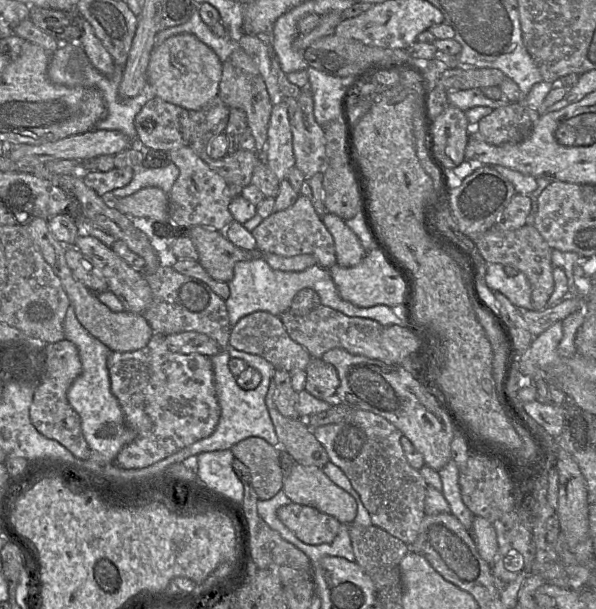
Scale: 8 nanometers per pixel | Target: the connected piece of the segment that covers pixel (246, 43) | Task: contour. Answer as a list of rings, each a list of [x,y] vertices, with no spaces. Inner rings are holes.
[[[243,35],[238,41],[240,47],[253,59],[266,84],[272,104],[277,104],[283,97],[276,76],[272,70],[271,47],[265,37]]]

